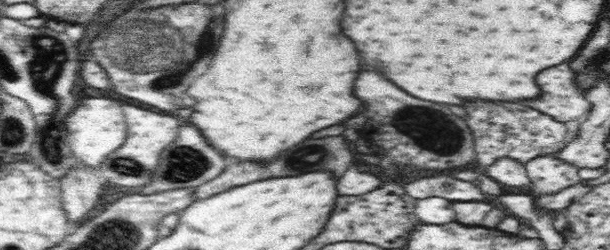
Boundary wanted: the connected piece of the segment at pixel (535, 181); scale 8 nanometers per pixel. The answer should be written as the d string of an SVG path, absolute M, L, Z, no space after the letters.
M554 154L531 159L524 165L529 181L529 192L533 198L546 198L557 195L582 182L574 167L560 162Z

